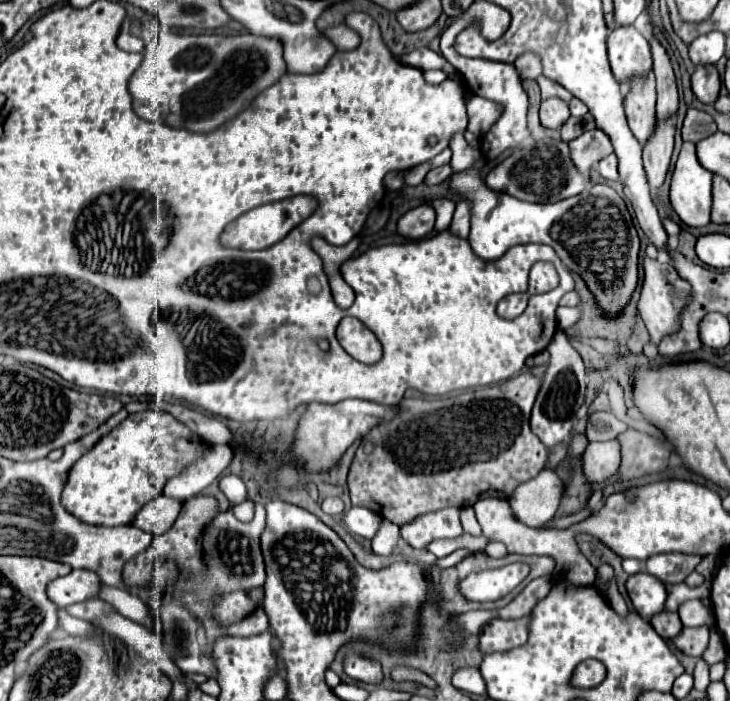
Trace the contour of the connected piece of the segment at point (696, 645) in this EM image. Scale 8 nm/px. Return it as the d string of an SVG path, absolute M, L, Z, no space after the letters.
M684 627L682 633L678 635L678 639L674 639L674 645L690 657L700 657L704 653L704 649L708 647L708 629L706 627Z

